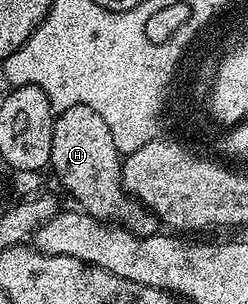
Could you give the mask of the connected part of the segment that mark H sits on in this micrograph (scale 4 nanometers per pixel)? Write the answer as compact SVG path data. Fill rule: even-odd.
M70 106L59 113L53 122L53 152L51 170L56 171L60 184L77 200L88 215L115 222L138 236L151 236L157 231L158 221L152 212L137 202L124 189L121 180L122 153L110 138L110 126L102 122L102 114L90 106Z

